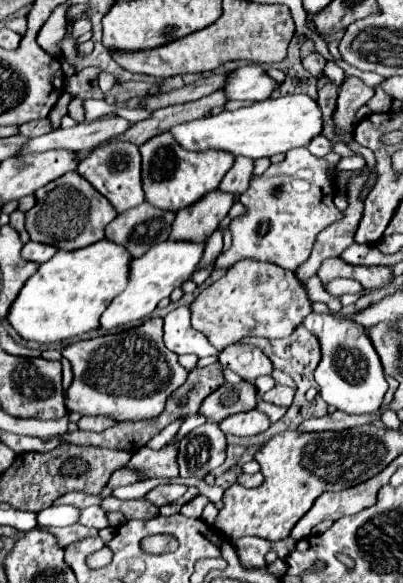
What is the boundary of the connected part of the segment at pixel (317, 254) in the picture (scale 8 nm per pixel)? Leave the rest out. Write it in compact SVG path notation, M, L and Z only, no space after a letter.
M363 174L363 178L355 178L355 182L351 182L351 192L347 194L349 206L343 212L345 214L343 220L327 226L323 232L319 232L307 264L303 264L295 272L301 282L305 278L317 274L323 260L327 260L331 256L341 256L341 252L355 242L355 228L359 226L359 220L363 216L363 204L359 202L359 194L361 194L365 180L367 180L367 174Z

